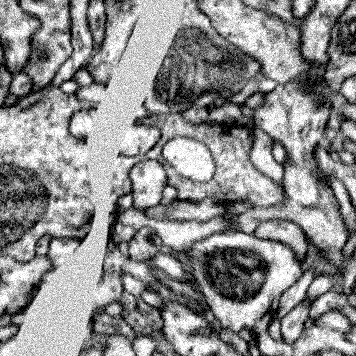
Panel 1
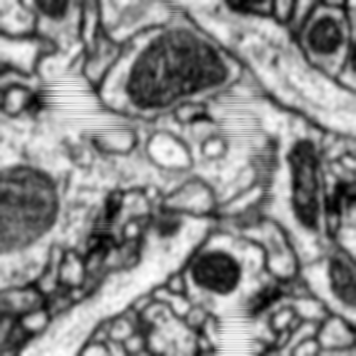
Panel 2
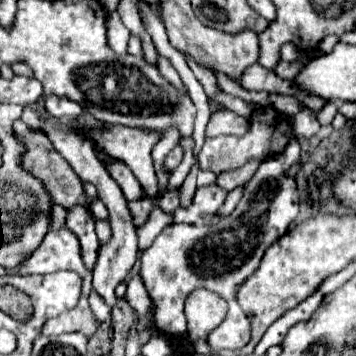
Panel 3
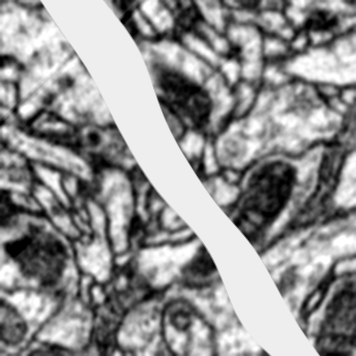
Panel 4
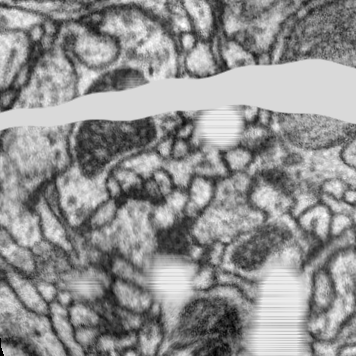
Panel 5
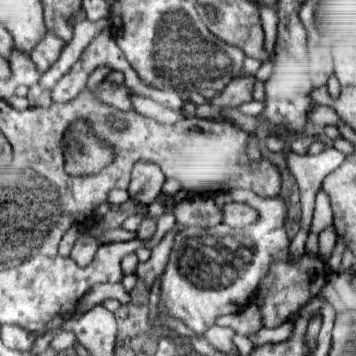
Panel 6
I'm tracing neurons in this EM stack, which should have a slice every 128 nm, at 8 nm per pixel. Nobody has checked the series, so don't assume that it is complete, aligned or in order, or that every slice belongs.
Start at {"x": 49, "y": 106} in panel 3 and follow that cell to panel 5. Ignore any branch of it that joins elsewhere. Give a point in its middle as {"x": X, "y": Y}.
{"x": 315, "y": 219}

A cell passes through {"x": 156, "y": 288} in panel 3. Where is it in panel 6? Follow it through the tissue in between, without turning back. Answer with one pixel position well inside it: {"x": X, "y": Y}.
{"x": 212, "y": 272}

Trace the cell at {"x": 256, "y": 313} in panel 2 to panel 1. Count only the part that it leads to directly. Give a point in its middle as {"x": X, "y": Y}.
{"x": 292, "y": 326}

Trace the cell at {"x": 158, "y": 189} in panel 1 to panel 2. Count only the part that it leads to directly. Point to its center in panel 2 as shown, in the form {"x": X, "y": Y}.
{"x": 135, "y": 205}

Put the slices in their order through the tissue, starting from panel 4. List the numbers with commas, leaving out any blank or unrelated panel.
4, 3, 5, 6, 1, 2

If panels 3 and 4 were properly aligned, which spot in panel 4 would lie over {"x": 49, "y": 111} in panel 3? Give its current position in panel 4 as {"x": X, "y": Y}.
{"x": 30, "y": 124}

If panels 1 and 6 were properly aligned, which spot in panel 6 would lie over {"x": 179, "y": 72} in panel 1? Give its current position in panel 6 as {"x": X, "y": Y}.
{"x": 162, "y": 65}

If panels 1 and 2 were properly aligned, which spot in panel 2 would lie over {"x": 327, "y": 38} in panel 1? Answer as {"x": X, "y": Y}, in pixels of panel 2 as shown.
{"x": 305, "y": 32}

